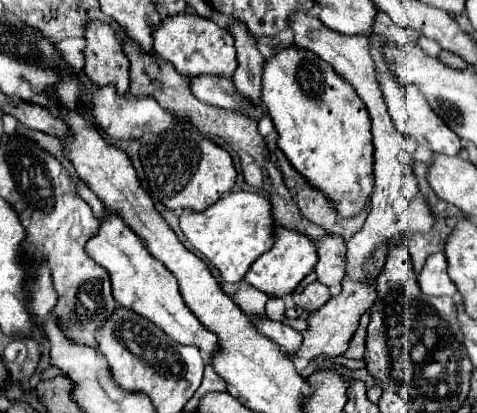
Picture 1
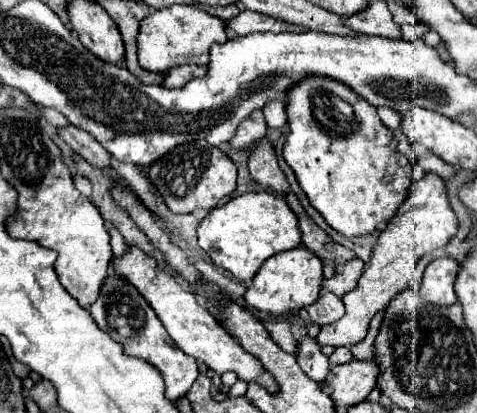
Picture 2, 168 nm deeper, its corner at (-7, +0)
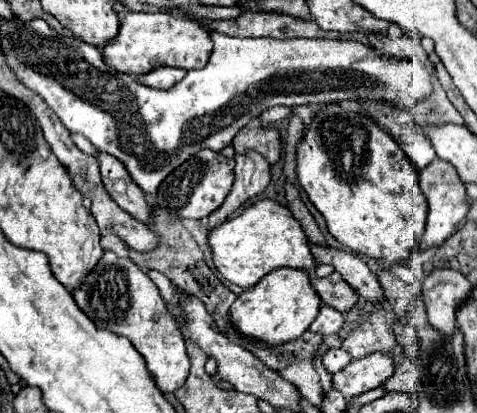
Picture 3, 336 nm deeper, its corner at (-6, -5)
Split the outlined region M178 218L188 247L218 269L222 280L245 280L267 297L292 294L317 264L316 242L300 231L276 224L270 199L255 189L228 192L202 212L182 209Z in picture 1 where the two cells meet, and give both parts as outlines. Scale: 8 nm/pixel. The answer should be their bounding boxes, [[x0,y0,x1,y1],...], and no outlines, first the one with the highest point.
[[178,190,273,282],[244,223,318,297]]

